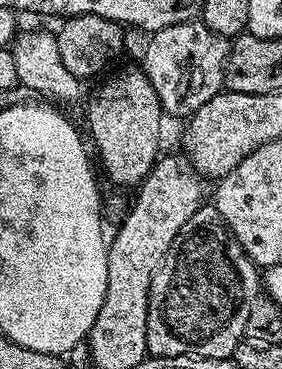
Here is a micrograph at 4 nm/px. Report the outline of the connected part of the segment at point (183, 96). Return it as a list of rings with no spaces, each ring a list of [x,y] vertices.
[[[202,21],[186,22],[185,24],[173,24],[164,30],[154,31],[147,42],[147,51],[143,54],[141,70],[147,75],[149,84],[153,86],[157,100],[162,106],[162,113],[169,116],[172,114],[180,120],[197,112],[201,104],[213,100],[224,89],[223,65],[227,62],[227,51],[229,49],[228,39],[222,38],[212,30],[203,25]]]

